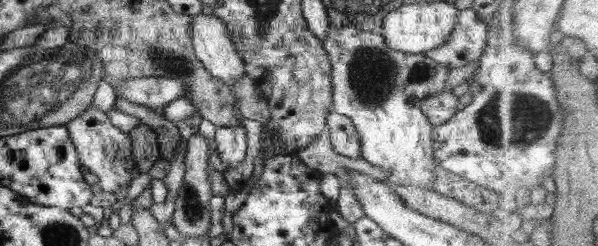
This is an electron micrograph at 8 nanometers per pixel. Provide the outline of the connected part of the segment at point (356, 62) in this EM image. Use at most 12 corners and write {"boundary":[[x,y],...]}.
{"boundary":[[346,21],[323,47],[331,110],[385,182],[434,188],[422,101],[449,67]]}

